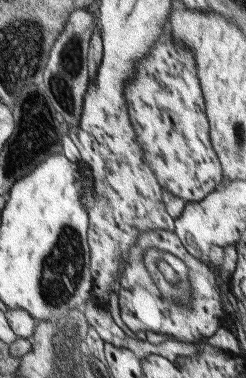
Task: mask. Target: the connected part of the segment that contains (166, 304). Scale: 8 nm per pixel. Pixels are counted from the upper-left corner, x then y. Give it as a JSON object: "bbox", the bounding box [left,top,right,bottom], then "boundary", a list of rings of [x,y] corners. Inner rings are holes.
{"bbox":[117,229,229,344],"boundary":[[[164,229],[143,231],[137,245],[133,245],[133,249],[131,249],[128,262],[122,271],[123,276],[119,283],[120,289],[117,295],[121,306],[121,319],[132,332],[154,331],[154,333],[171,335],[176,340],[193,344],[198,344],[203,337],[216,335],[216,332],[221,328],[222,319],[226,317],[226,312],[229,311],[229,308],[223,303],[222,291],[218,285],[216,272],[208,264],[194,258],[189,253],[175,231]],[[151,247],[169,251],[186,262],[190,271],[185,278],[189,279],[193,285],[191,301],[187,303],[173,301],[161,292],[144,262],[144,254]]]}

